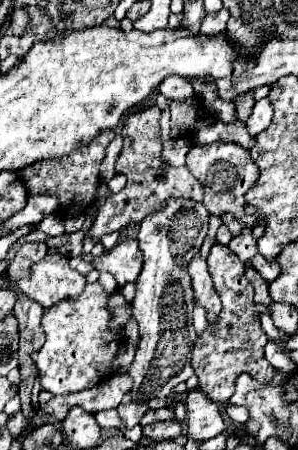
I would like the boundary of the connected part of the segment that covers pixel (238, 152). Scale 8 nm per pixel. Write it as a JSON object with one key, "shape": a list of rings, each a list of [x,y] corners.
{"shape":[[[213,143],[213,145],[193,145],[187,153],[187,169],[203,183],[205,187],[205,199],[203,205],[209,211],[209,215],[235,215],[247,229],[253,229],[259,225],[259,217],[245,215],[245,193],[255,185],[259,177],[259,169],[251,159],[251,153],[241,149],[241,145],[233,143]]]}

